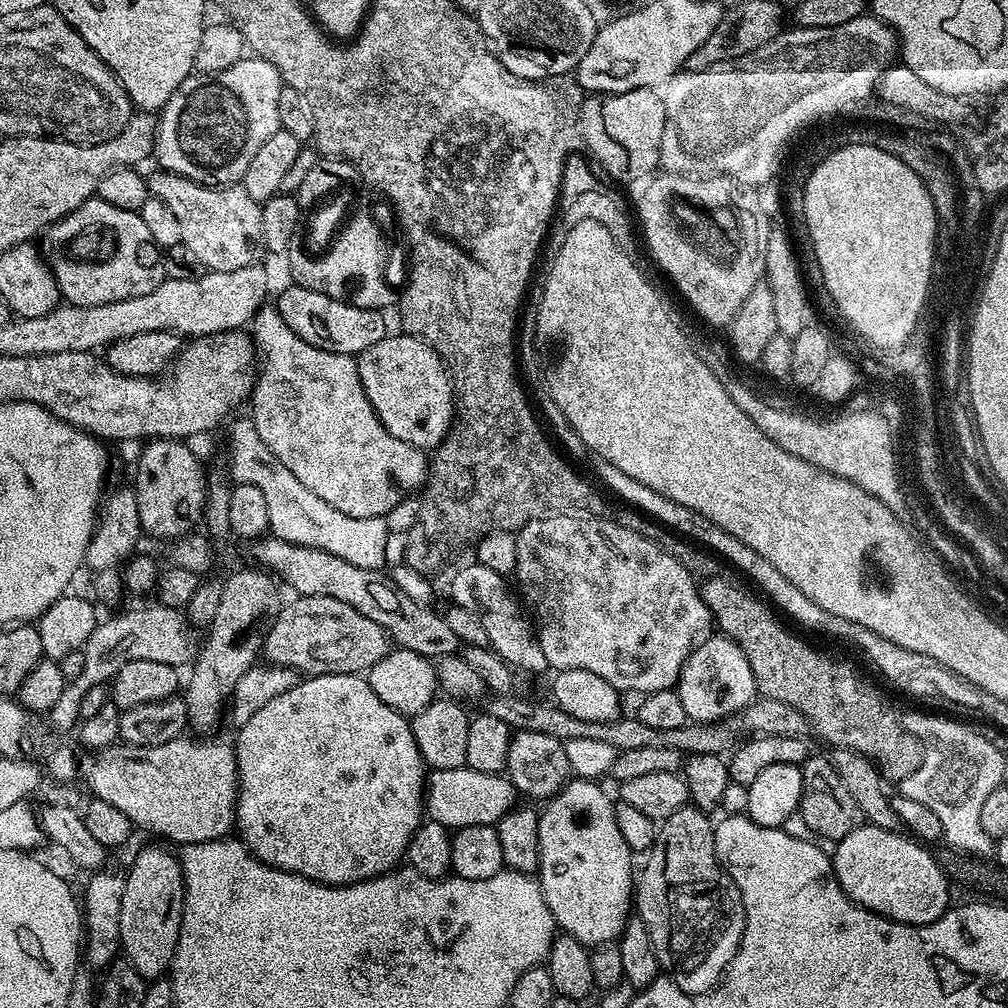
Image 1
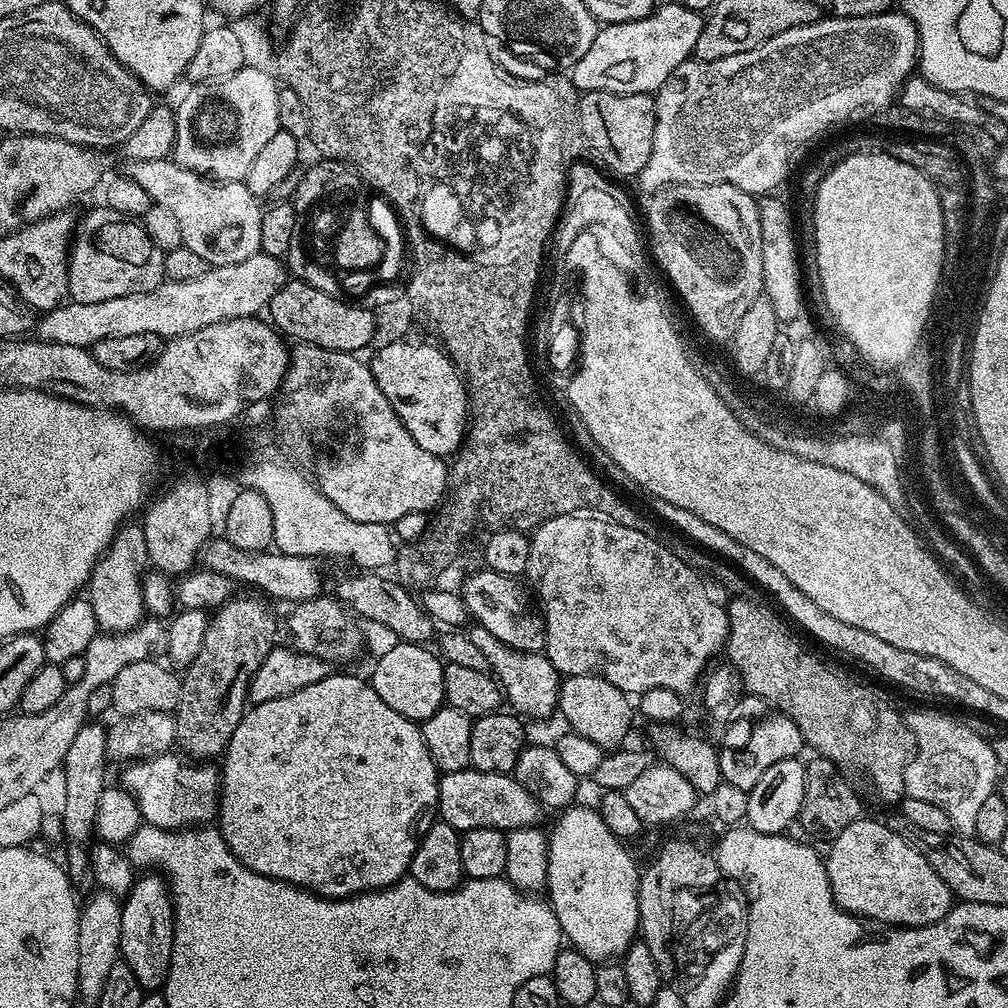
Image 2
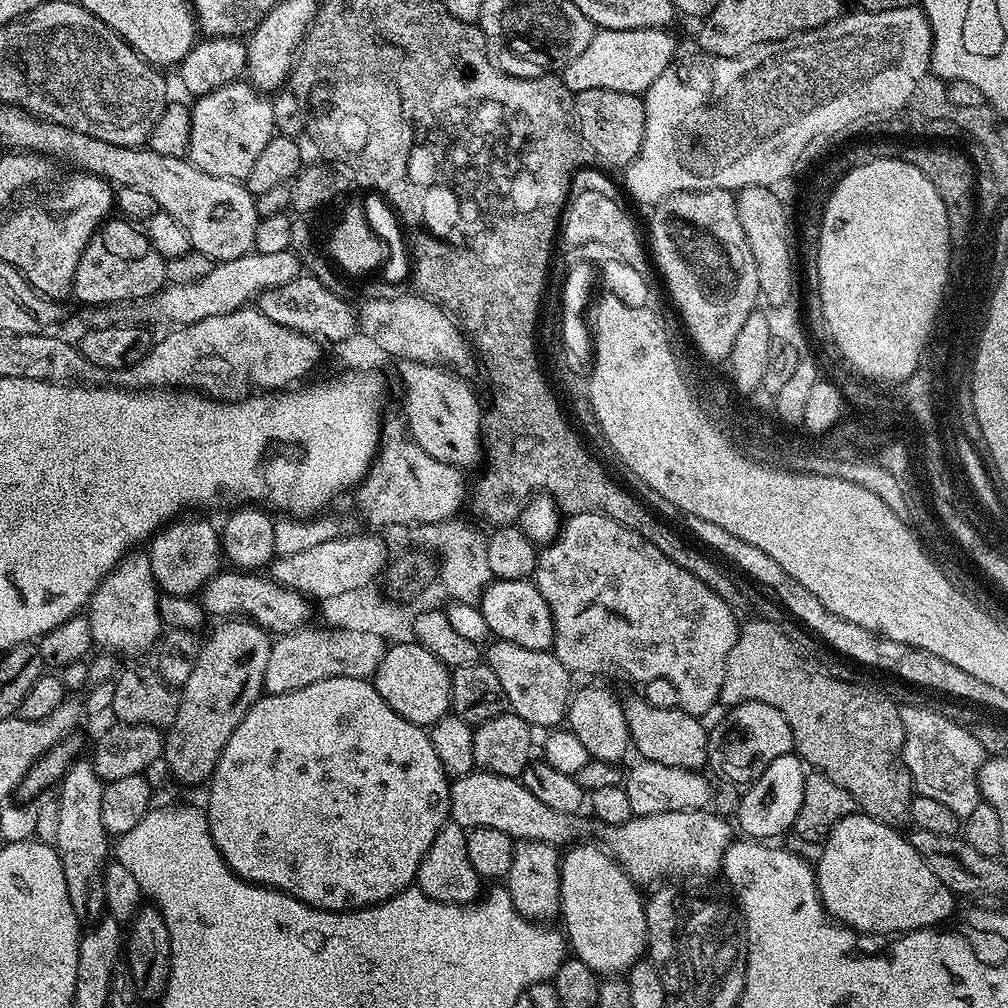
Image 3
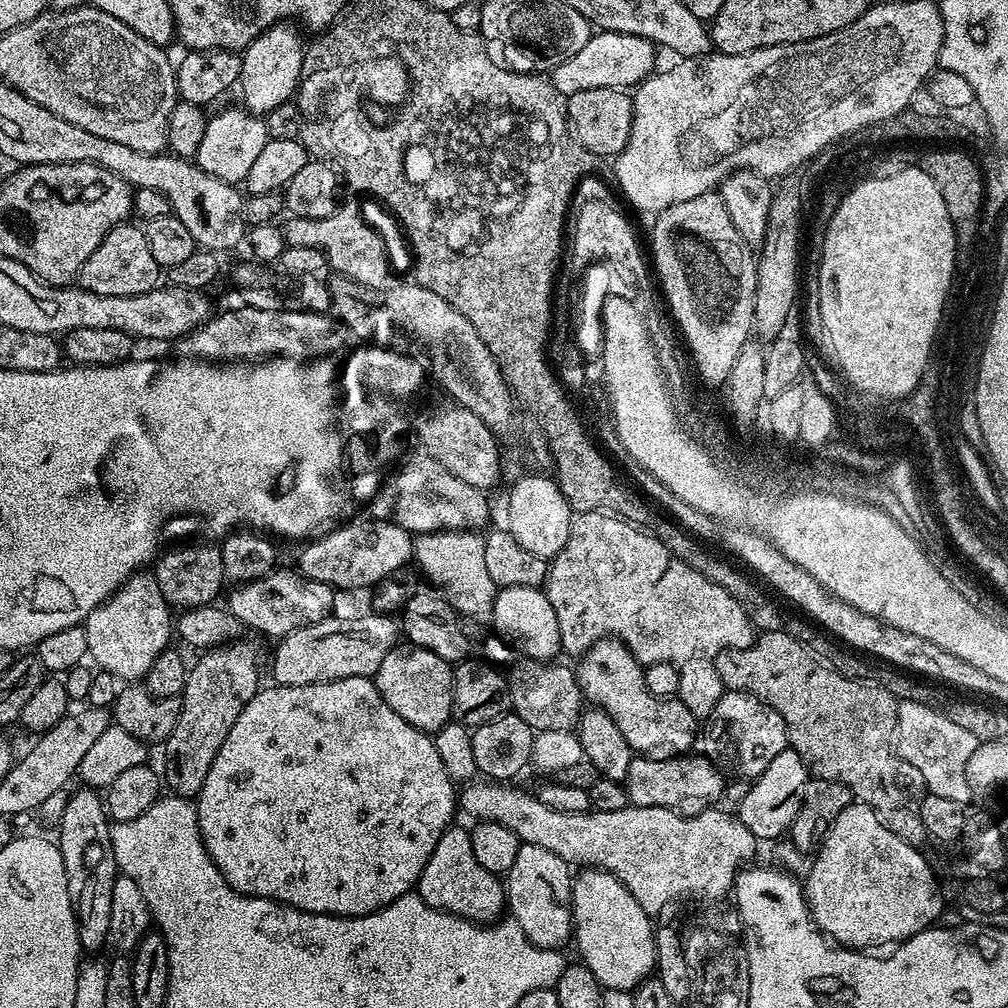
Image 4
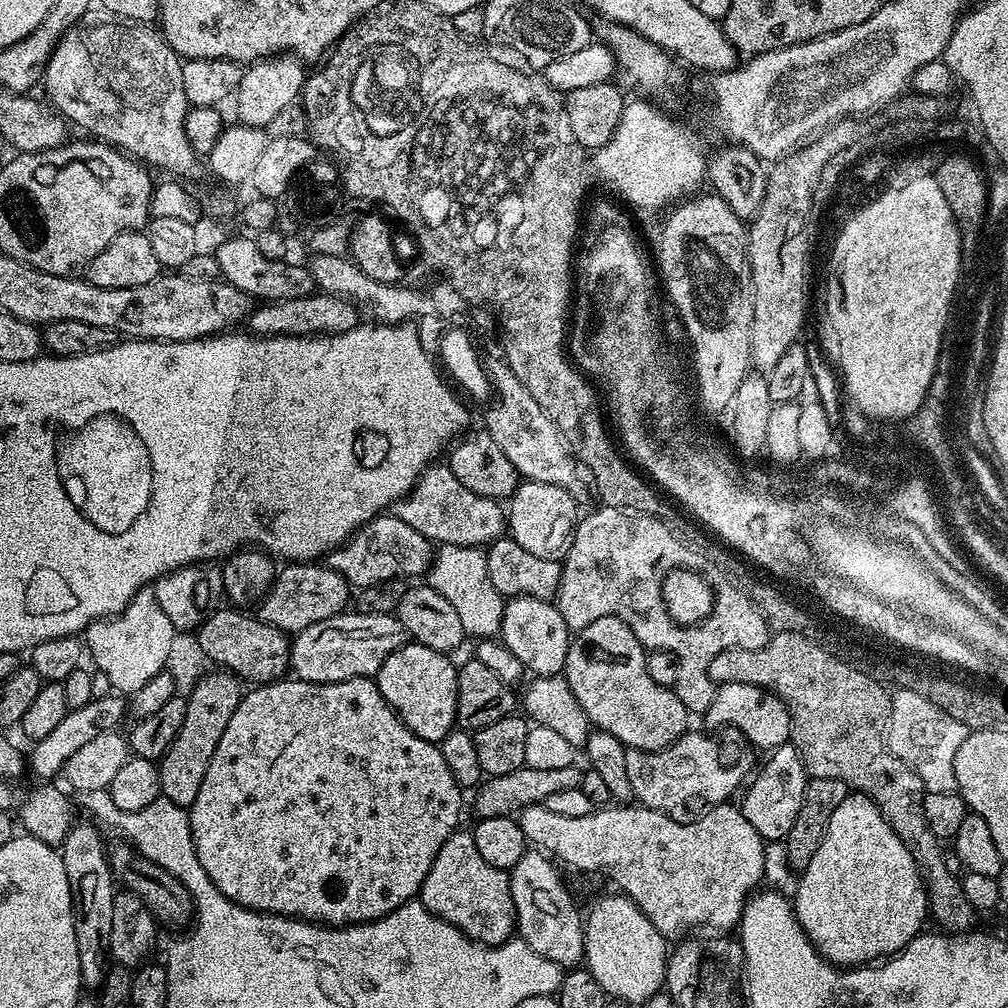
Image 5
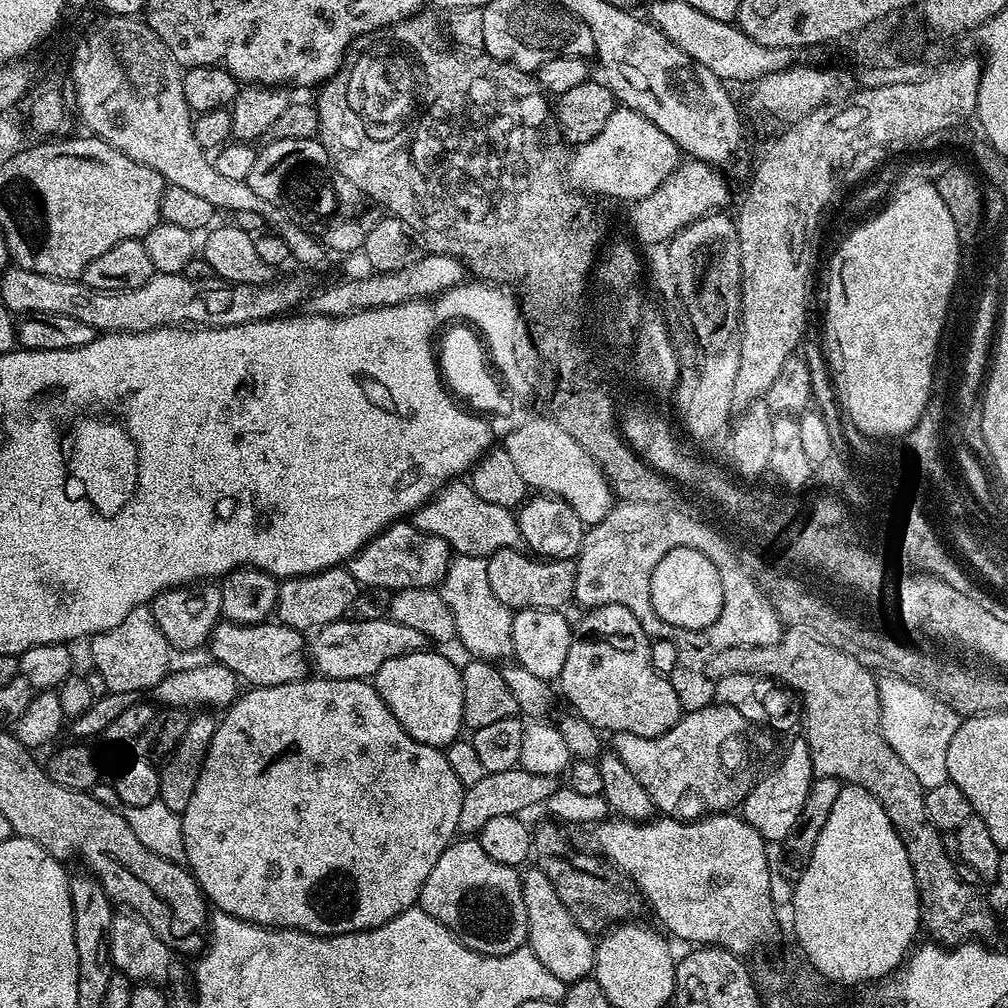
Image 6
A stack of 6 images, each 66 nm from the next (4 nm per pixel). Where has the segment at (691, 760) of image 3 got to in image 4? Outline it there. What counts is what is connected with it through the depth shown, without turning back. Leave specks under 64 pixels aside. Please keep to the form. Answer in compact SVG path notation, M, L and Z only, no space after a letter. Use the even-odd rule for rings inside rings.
M605 638L598 641L579 657L578 664L580 668L575 669L575 674L585 701L603 708L614 722L618 722L618 730L622 730L636 756L669 760L693 751L698 740L698 718L690 714L688 707L678 698L658 698L650 694L644 668L621 640Z

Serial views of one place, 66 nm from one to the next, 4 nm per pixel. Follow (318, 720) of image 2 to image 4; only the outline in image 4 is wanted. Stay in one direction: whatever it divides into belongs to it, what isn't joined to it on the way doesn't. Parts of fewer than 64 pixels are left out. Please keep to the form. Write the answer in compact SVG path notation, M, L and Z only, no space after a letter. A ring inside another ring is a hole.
M367 676L327 680L306 686L276 684L271 687L261 687L256 696L250 698L250 702L246 702L246 710L242 710L242 714L238 714L238 722L234 722L230 734L226 734L226 742L222 742L222 750L218 750L218 758L214 758L214 766L210 766L210 774L206 774L206 782L202 786L200 795L195 797L198 826L202 834L202 842L210 854L210 858L218 866L218 870L226 878L226 882L230 882L230 886L236 892L241 892L247 896L261 896L267 900L277 900L279 904L289 904L291 908L297 908L303 912L326 914L327 916L365 916L384 908L387 904L392 904L398 898L409 895L420 880L426 862L430 862L430 854L434 854L434 846L438 846L438 838L442 838L442 834L453 823L452 811L455 813L458 808L458 792L452 783L452 779L446 774L446 769L442 767L442 758L438 758L435 739L429 733L419 732L417 728L410 726L402 718L398 718L398 714L394 714L394 710L390 710L390 706L386 706L382 694L376 688L375 679Z

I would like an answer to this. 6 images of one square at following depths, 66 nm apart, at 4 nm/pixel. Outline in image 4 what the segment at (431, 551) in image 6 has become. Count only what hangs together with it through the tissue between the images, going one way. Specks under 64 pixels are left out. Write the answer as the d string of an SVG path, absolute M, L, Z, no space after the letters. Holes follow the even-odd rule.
M353 519L317 540L309 540L300 552L298 570L314 582L326 582L333 590L346 587L372 588L400 568L409 567L414 556L414 536L390 520Z

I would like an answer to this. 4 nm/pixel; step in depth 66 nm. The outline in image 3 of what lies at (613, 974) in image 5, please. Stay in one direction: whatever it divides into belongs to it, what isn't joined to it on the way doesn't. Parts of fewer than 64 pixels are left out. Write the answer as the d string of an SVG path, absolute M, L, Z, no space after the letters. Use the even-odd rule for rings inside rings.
M576 842L563 853L560 862L560 916L564 920L563 931L574 951L575 959L586 962L590 970L598 974L624 974L645 955L648 946L646 914L641 889L624 872L624 868L612 857L611 852L596 844Z

